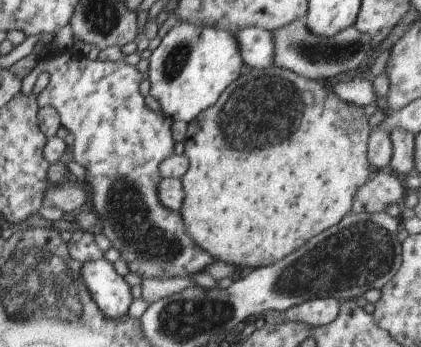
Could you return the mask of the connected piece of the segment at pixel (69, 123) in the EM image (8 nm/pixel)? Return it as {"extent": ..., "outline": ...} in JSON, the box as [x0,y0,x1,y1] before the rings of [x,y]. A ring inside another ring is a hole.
{"extent":[20,49,215,280],"outline":[[[55,49],[38,62],[33,71],[22,79],[20,93],[31,95],[39,75],[47,75],[47,87],[39,93],[38,105],[41,108],[53,107],[59,113],[61,126],[73,135],[73,160],[87,171],[85,182],[91,187],[91,204],[103,223],[102,234],[121,253],[129,270],[137,273],[142,280],[191,278],[195,273],[203,272],[215,259],[187,235],[179,212],[165,209],[157,197],[157,187],[162,179],[159,165],[174,155],[176,142],[171,133],[173,121],[144,105],[139,90],[143,81],[142,73],[135,65],[129,65],[123,60],[97,59],[96,56],[86,56],[68,49]]]}

